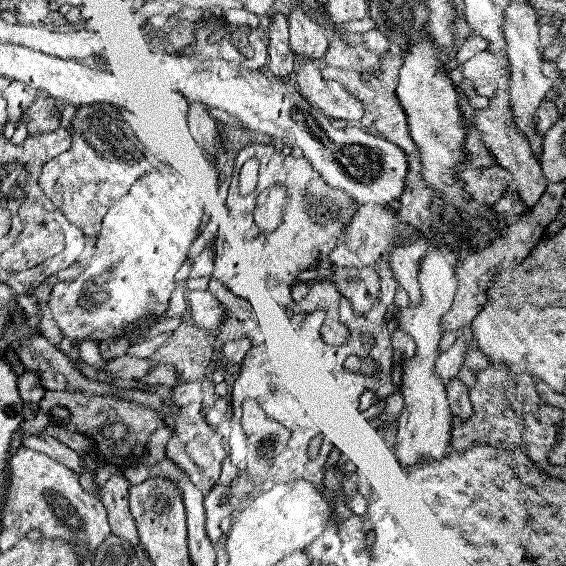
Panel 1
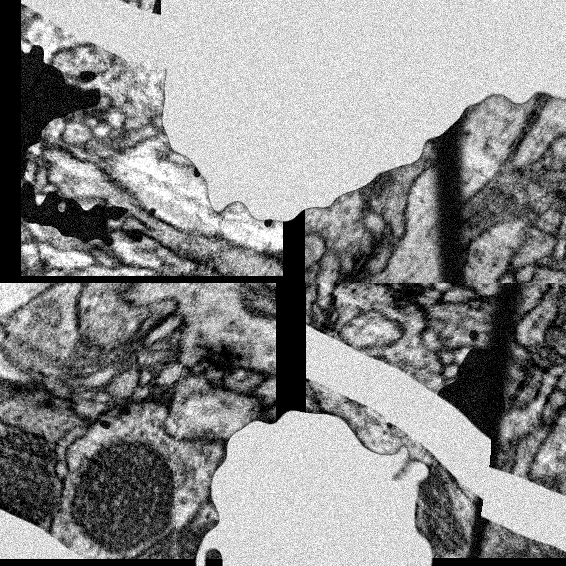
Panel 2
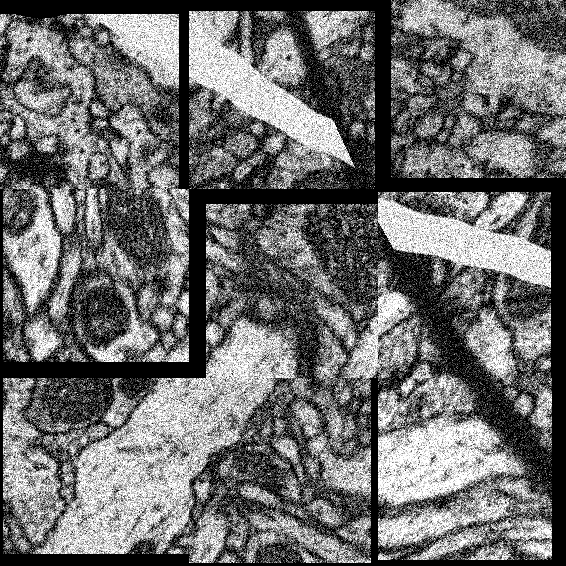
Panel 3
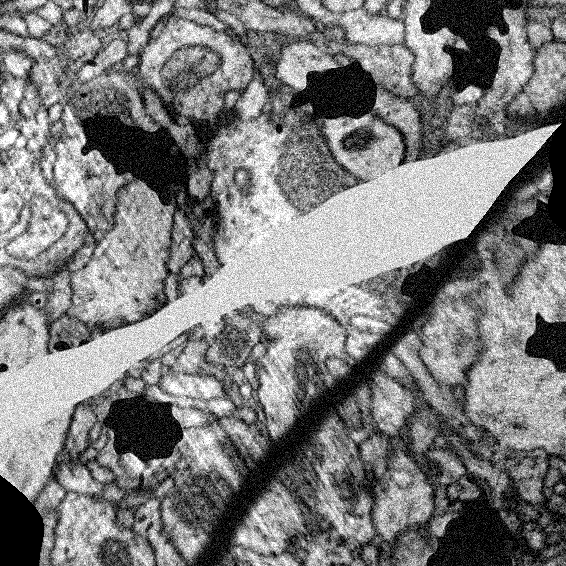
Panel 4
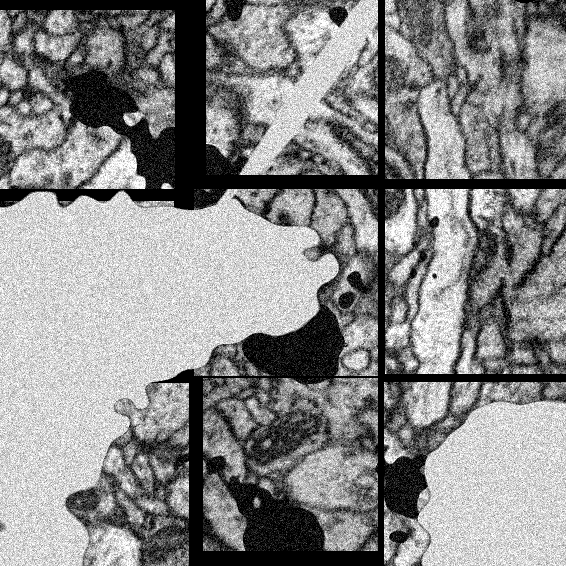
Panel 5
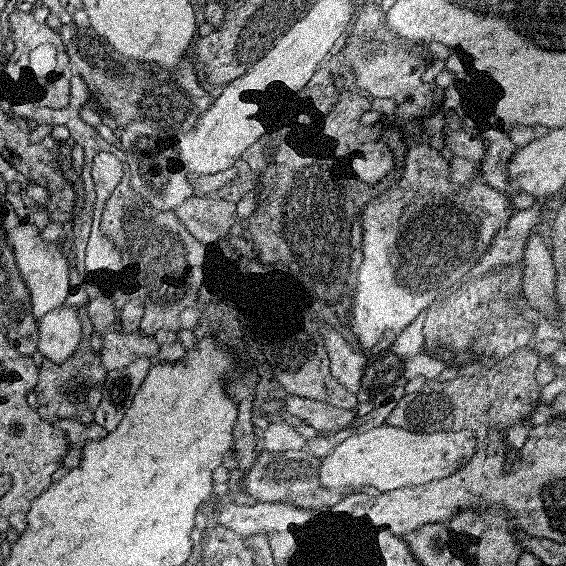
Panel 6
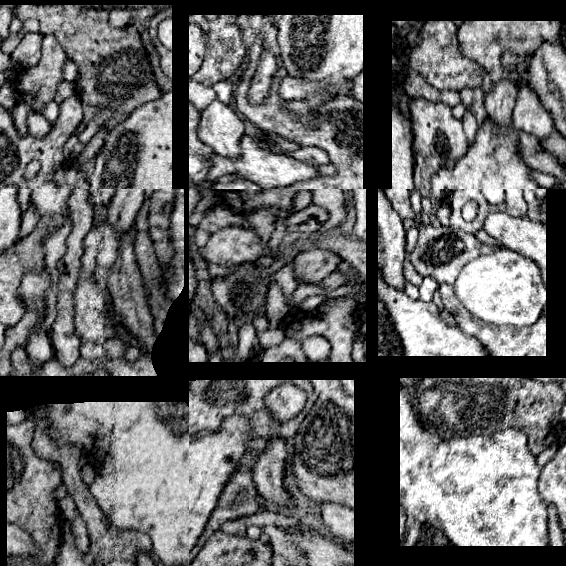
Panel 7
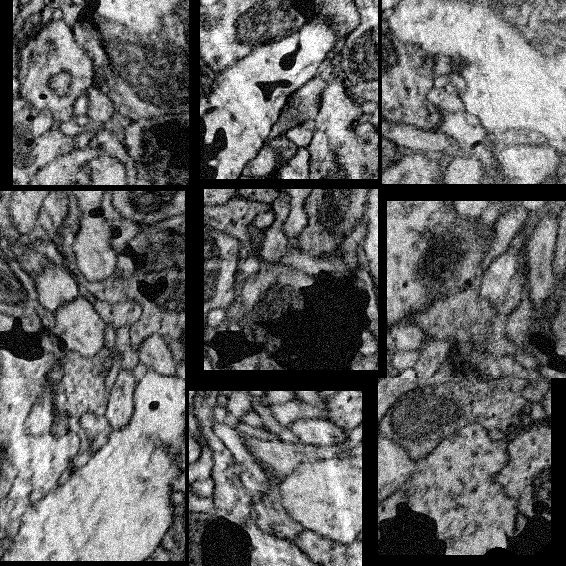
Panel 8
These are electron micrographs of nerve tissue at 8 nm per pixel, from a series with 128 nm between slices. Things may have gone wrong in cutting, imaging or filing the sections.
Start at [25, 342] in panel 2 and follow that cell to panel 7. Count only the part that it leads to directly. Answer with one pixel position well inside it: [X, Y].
[239, 499]

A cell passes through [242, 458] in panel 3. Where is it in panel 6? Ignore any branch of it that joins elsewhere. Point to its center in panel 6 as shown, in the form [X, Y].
[283, 476]

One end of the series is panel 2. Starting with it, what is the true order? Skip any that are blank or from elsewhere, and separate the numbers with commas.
2, 3, 6, 8, 7, 5, 1, 4

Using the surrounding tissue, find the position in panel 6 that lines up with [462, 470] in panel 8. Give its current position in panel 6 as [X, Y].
[476, 473]

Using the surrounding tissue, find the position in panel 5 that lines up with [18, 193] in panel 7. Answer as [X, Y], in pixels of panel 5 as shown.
[422, 213]

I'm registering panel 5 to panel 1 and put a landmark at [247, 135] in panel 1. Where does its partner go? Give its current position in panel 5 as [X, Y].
[237, 133]

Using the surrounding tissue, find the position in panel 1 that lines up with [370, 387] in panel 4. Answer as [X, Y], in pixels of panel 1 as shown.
[402, 372]

